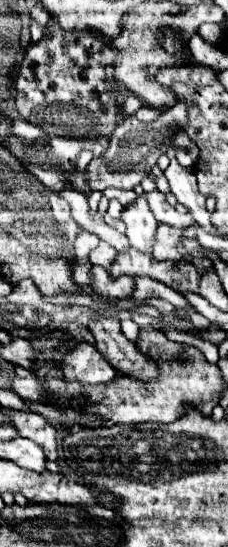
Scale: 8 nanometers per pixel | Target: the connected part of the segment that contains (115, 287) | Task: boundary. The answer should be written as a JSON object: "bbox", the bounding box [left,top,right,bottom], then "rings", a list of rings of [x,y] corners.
{"bbox":[93,266,133,301],"rings":[[[101,266],[93,267],[95,275],[95,293],[105,301],[119,301],[133,293],[133,279],[131,277],[119,277],[113,279],[109,272]]]}

